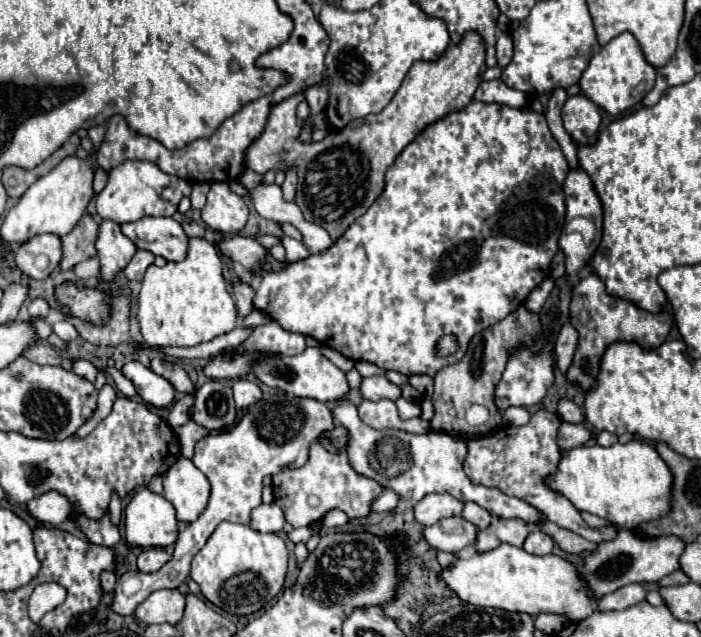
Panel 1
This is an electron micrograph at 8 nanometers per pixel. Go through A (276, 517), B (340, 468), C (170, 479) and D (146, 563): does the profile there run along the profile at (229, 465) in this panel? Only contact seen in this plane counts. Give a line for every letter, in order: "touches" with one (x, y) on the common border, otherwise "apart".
A: touches (251, 512)
B: touches (316, 440)
C: touches (209, 492)
D: touches (158, 569)

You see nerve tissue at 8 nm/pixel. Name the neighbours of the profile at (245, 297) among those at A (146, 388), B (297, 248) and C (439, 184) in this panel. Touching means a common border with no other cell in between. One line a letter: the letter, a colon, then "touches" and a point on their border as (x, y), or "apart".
A: apart
B: apart
C: touches (254, 296)

